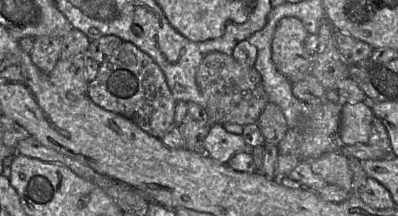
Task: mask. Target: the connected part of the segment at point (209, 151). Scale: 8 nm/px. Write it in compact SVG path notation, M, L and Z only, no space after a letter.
M212 124L204 140L205 154L215 161L227 164L239 152L249 151L250 148L241 135L227 132L221 124Z

